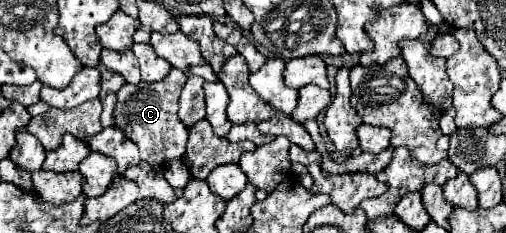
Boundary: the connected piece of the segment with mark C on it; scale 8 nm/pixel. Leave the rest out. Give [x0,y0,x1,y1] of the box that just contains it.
[113,67,189,165]

